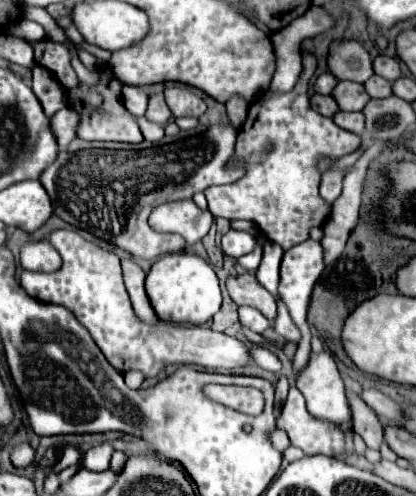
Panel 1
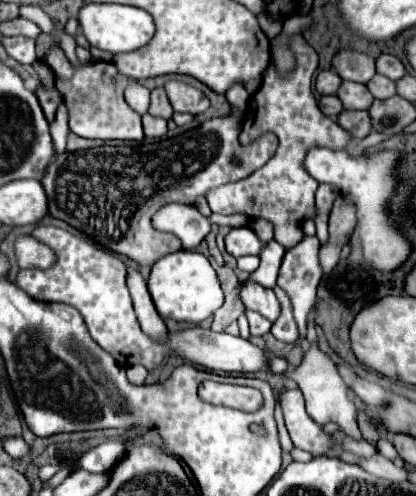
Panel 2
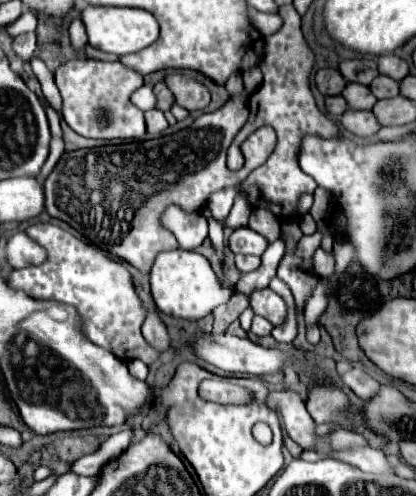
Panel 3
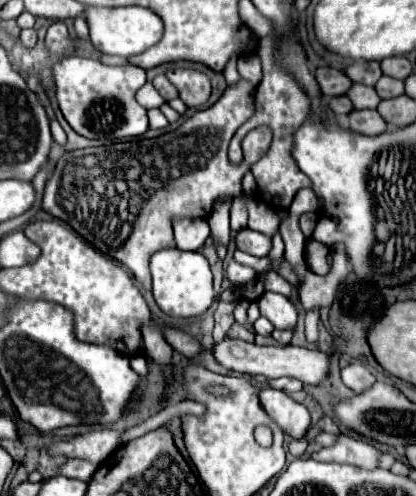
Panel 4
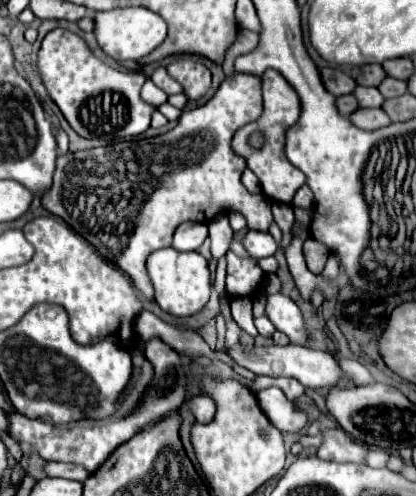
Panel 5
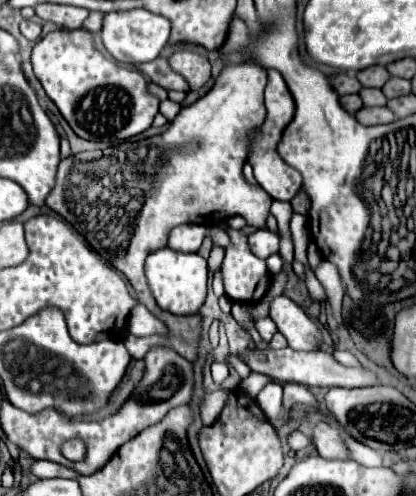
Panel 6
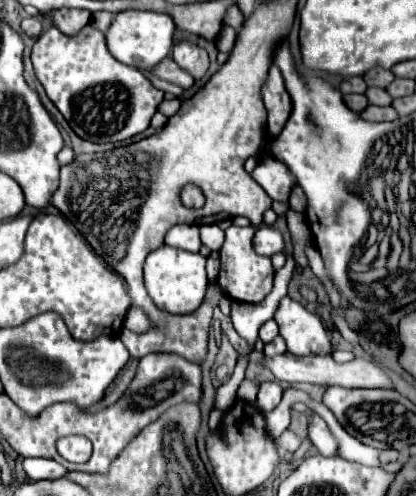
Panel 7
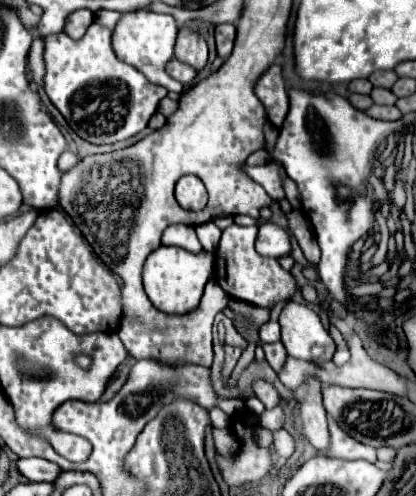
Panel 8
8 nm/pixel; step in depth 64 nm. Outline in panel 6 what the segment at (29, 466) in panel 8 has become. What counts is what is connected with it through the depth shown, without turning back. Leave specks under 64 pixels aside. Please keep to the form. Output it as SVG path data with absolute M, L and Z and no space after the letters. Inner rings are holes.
M36 460L32 464L32 474L36 478L76 478L76 476L80 476L80 472L76 472L74 468L60 466L60 464L48 462L48 460Z

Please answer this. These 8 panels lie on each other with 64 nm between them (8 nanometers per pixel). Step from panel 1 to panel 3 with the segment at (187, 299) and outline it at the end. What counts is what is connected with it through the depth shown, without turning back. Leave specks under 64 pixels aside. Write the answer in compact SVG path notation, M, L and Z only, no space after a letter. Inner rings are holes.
M180 248L172 252L162 252L156 258L150 272L150 290L162 314L184 318L184 320L200 320L208 316L216 306L228 301L234 292L218 284L210 262L202 254L180 250Z

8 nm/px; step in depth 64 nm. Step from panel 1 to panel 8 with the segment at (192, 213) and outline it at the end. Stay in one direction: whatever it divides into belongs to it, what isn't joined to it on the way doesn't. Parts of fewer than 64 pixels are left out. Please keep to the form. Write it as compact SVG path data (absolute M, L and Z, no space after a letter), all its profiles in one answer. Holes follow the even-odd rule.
M172 224L172 226L168 226L164 230L162 244L164 246L178 246L178 248L184 248L188 252L200 252L202 250L202 244L196 238L194 226L188 226L188 224Z

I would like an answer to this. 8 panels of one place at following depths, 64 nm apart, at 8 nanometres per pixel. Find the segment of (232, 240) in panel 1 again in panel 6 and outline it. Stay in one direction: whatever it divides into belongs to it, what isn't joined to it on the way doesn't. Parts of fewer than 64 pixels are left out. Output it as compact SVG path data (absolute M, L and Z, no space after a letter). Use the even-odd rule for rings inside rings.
M268 228L264 230L254 230L250 236L248 236L248 246L252 248L252 252L260 258L268 258L272 254L278 252L278 234L270 232Z

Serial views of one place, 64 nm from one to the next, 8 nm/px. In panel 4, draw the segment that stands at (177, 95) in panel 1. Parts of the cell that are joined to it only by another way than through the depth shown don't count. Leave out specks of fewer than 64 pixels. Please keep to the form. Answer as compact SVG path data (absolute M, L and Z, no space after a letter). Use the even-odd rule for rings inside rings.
M172 68L166 72L166 76L178 88L178 96L188 108L198 108L208 102L210 80L202 72L190 68Z

